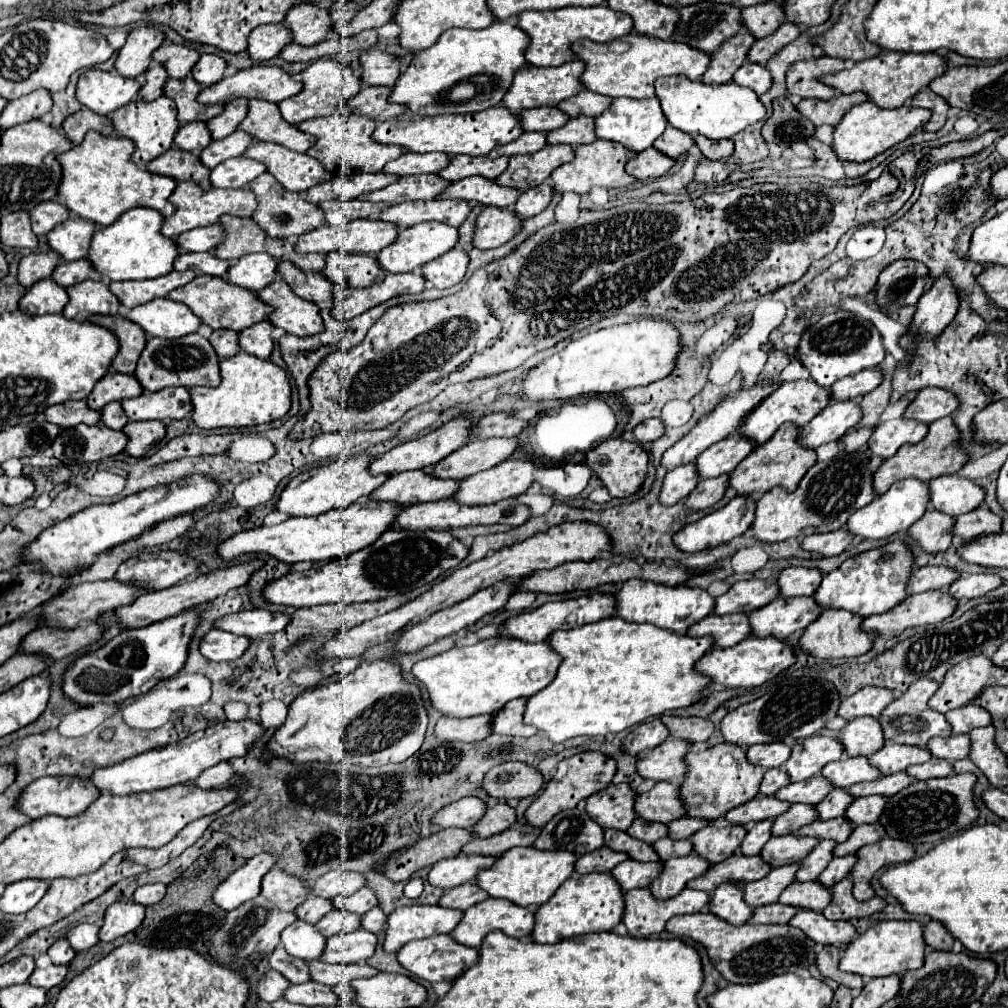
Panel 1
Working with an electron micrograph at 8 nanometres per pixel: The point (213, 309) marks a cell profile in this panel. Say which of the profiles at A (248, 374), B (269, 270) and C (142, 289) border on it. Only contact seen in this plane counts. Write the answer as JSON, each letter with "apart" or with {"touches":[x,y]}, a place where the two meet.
{"A":"apart","B":{"touches":[239,286]},"C":{"touches":[181,285]}}

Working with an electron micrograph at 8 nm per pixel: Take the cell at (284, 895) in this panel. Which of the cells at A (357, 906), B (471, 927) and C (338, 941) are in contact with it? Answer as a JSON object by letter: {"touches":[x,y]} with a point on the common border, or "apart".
{"A":"apart","B":"apart","C":"apart"}

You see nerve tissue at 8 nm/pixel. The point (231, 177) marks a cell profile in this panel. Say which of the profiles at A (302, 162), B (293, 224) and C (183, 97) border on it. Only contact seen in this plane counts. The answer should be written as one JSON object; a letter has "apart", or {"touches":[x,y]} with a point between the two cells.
{"A":{"touches":[255,161]},"B":{"touches":[254,179]},"C":"apart"}

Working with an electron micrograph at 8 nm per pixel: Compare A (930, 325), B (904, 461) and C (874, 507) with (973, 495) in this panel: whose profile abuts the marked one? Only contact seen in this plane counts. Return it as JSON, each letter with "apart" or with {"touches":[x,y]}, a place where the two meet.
{"A":"apart","B":{"touches":[943,475]},"C":{"touches":[929,493]}}

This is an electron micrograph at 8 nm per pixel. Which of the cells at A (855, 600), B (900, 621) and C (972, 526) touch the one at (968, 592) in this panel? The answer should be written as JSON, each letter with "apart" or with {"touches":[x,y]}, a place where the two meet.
{"A":"apart","B":{"touches":[952,594]},"C":"apart"}

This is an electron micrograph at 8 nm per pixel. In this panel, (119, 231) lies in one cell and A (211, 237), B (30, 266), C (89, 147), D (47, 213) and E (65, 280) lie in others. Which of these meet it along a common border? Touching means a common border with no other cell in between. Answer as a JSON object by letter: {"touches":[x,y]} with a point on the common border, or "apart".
{"A":{"touches":[176,245]},"B":"apart","C":{"touches":[130,209]},"D":"apart","E":{"touches":[89,264]}}

